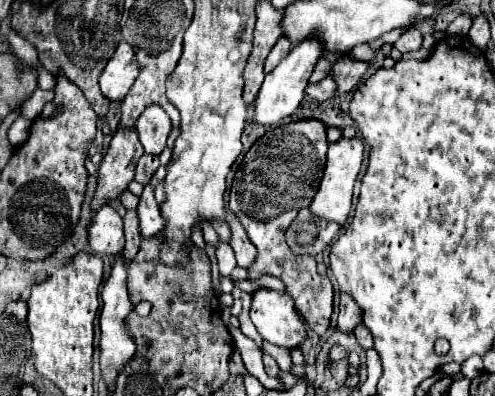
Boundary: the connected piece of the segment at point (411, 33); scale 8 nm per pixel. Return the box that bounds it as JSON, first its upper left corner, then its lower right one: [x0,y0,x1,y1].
[394,28,422,54]

